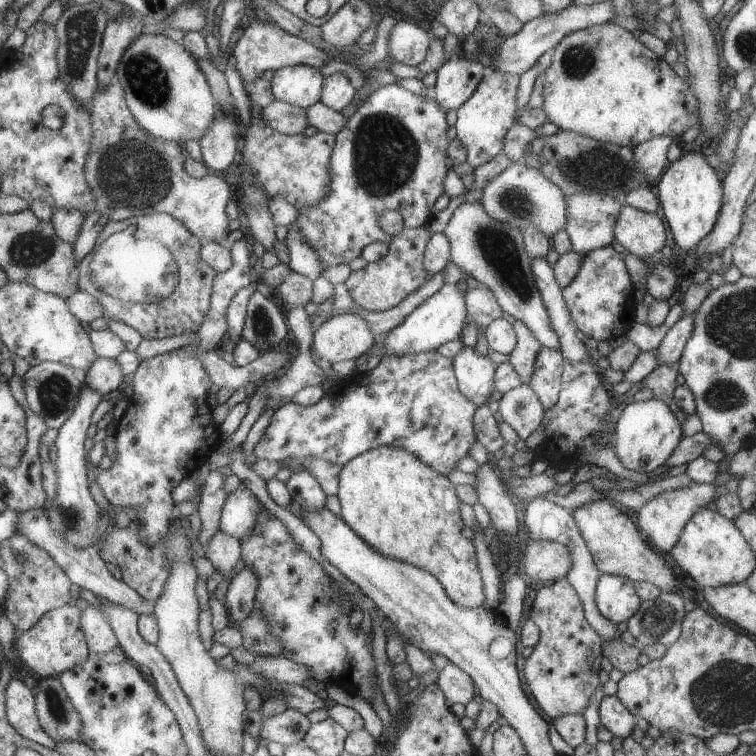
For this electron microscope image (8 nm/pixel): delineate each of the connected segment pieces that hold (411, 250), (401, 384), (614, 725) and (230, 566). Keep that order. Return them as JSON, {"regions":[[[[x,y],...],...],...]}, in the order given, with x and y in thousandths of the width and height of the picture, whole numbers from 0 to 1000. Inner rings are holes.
{"regions":[[[[534,299],[515,320],[513,336],[487,348],[480,356],[463,358],[455,374],[467,398],[484,411],[509,411],[533,398],[548,384],[558,381],[566,366],[573,366],[560,353],[562,331],[570,312],[563,300]]],[[[579,464],[554,466],[553,468],[525,468],[525,470],[508,470],[501,481],[488,491],[481,491],[475,497],[462,500],[456,507],[446,509],[444,512],[433,517],[433,520],[414,536],[402,537],[394,533],[384,532],[373,536],[369,541],[364,542],[356,563],[345,577],[345,582],[339,587],[335,601],[340,607],[374,610],[376,607],[402,607],[405,604],[421,604],[431,610],[447,612],[455,616],[467,606],[484,597],[496,594],[497,591],[512,590],[524,591],[544,598],[550,602],[561,614],[570,616],[577,624],[590,630],[598,622],[603,622],[603,615],[615,603],[622,603],[622,593],[630,587],[631,577],[627,563],[627,549],[632,542],[632,536],[626,533],[620,526],[616,526],[608,519],[606,504],[602,496],[602,489],[598,481],[598,475],[583,470]]],[[[799,921],[791,931],[794,955],[811,974],[828,976],[835,974],[843,950],[831,935],[815,921]]],[[[288,701],[275,718],[271,737],[284,749],[291,762],[304,769],[315,759],[312,746],[319,738],[317,716]]]]}

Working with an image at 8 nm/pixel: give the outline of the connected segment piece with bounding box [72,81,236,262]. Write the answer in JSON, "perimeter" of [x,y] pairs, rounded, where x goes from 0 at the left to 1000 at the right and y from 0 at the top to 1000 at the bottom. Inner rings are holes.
{"perimeter":[[[153,107],[124,120],[119,143],[123,187],[112,217],[112,234],[126,262],[126,279],[114,284],[106,312],[95,324],[106,347],[122,329],[135,303],[148,292],[222,282],[267,320],[299,320],[302,295],[296,276],[311,259],[300,231],[278,229],[258,237],[245,224],[245,204],[237,189],[200,179],[175,153],[165,122]]]}

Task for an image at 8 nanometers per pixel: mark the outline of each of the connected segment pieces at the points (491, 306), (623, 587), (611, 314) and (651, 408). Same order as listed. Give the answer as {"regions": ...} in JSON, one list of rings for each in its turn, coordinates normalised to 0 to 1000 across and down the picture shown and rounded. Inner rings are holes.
{"regions":[[[[646,380],[619,382],[615,401],[618,402],[616,427],[626,426],[643,434],[649,426],[664,419],[664,406]]],[[[796,759],[787,787],[791,807],[812,825],[829,821],[848,800],[836,766]]],[[[804,324],[772,339],[767,360],[762,368],[743,382],[769,443],[778,443],[786,450],[810,450],[828,443],[840,425],[843,405],[841,381],[831,360],[825,340],[810,324]]],[[[870,525],[856,530],[837,530],[824,537],[823,546],[813,560],[813,570],[807,582],[816,606],[827,619],[841,624],[860,626],[880,608],[903,581],[901,558],[892,550],[886,538]]]]}

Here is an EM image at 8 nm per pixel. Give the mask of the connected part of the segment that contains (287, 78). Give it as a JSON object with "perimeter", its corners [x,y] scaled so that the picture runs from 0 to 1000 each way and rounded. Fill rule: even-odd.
{"perimeter":[[[407,86],[380,87],[364,93],[358,118],[369,134],[406,144],[425,132],[427,106],[422,90]]]}

